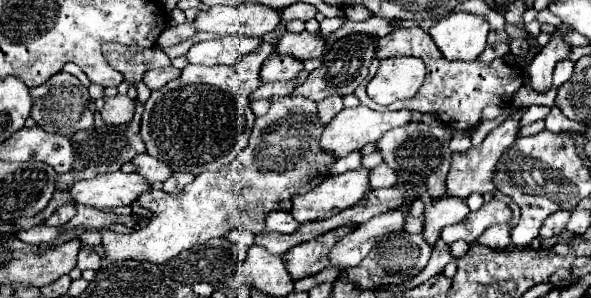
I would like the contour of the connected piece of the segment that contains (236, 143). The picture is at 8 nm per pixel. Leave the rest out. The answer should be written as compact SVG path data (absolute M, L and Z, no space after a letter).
M264 42L234 66L186 66L182 76L154 90L140 122L140 134L148 154L174 172L212 172L232 162L248 146L254 124L250 94L262 84L260 68L274 44Z

